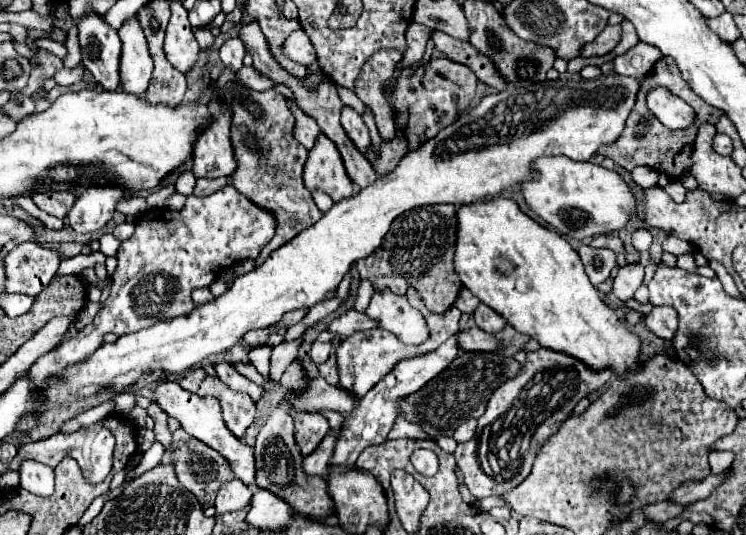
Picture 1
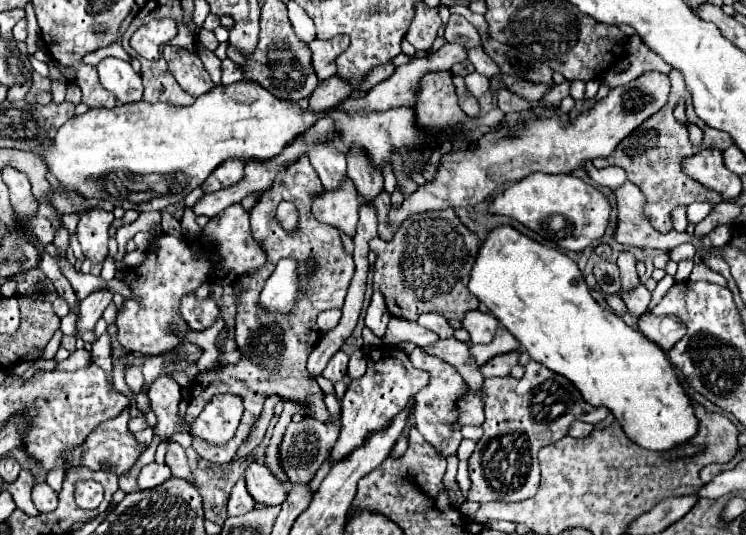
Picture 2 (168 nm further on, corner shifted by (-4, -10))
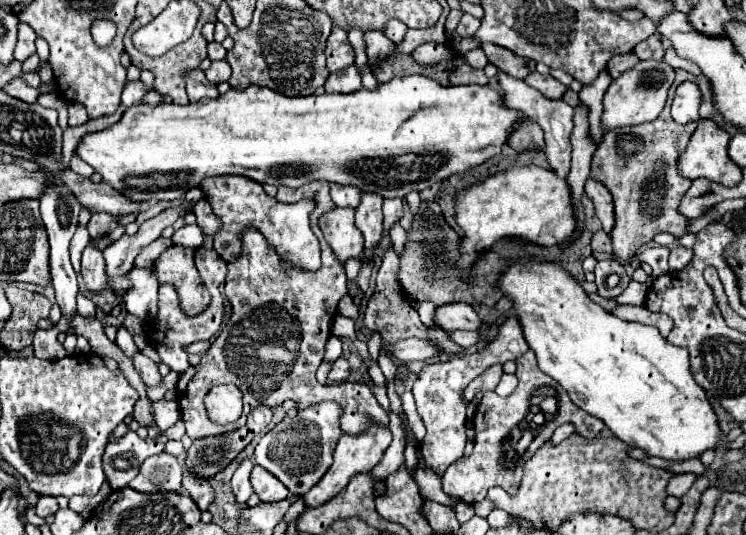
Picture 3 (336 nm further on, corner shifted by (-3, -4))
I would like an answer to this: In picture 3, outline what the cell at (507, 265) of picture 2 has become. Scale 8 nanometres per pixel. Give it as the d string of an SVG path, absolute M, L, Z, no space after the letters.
M513 259L511 269L501 277L501 291L513 299L513 311L521 319L521 327L529 347L537 355L539 369L553 377L571 397L571 401L601 419L605 427L623 443L643 449L649 457L667 461L699 459L705 451L719 447L721 427L707 393L697 385L689 369L689 353L671 345L655 327L641 323L625 323L593 303L581 285L559 265L537 259Z

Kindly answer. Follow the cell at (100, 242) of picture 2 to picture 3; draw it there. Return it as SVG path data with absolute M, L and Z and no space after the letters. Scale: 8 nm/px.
M91 243L83 251L81 259L81 281L87 295L97 295L107 289L107 273L103 253L97 251Z

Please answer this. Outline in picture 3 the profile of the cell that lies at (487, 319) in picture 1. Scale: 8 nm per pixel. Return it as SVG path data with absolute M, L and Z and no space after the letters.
M451 303L435 309L435 327L443 329L445 333L453 333L457 329L463 331L477 331L481 327L479 315L467 303Z

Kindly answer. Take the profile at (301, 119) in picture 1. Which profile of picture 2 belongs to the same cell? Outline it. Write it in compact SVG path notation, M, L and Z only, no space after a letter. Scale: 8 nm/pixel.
M318 143L308 151L310 163L316 169L324 189L334 189L346 177L346 157L336 145L322 145Z

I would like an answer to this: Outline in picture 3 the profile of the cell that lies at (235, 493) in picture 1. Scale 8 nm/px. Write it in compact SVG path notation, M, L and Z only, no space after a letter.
M243 459L243 463L239 465L239 469L235 471L233 479L231 479L231 485L233 485L233 493L237 497L237 501L243 505L251 493L253 493L253 487L249 483L249 475L251 475L251 469L253 469L253 461L251 459Z

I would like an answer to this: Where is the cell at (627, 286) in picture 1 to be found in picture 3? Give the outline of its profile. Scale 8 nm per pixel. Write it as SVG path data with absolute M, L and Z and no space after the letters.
M677 69L677 79L669 91L669 99L661 115L651 123L641 123L635 127L617 127L607 131L603 135L603 145L599 145L593 155L591 177L601 181L611 191L615 203L615 225L611 231L611 243L619 263L629 263L637 249L649 243L659 231L671 233L675 237L681 237L685 233L685 221L683 217L679 217L679 213L675 213L675 205L679 205L679 197L683 197L683 193L687 193L687 189L691 187L691 179L679 173L677 161L681 151L687 147L697 123L679 125L669 115L675 89L683 81L697 83L703 93L701 119L713 119L721 127L729 127L729 121L725 121L723 115L713 107L709 79L693 77L691 73Z

